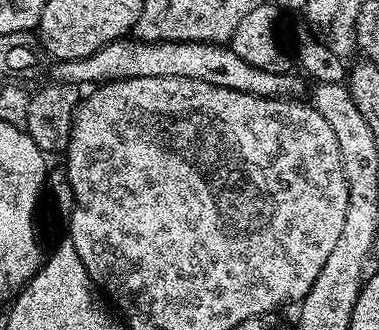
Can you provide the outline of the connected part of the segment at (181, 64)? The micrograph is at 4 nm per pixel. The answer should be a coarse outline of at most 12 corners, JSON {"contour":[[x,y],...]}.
{"contour":[[120,37],[58,61],[74,87],[128,77],[200,79],[293,99],[296,72],[263,71],[225,43]]}

